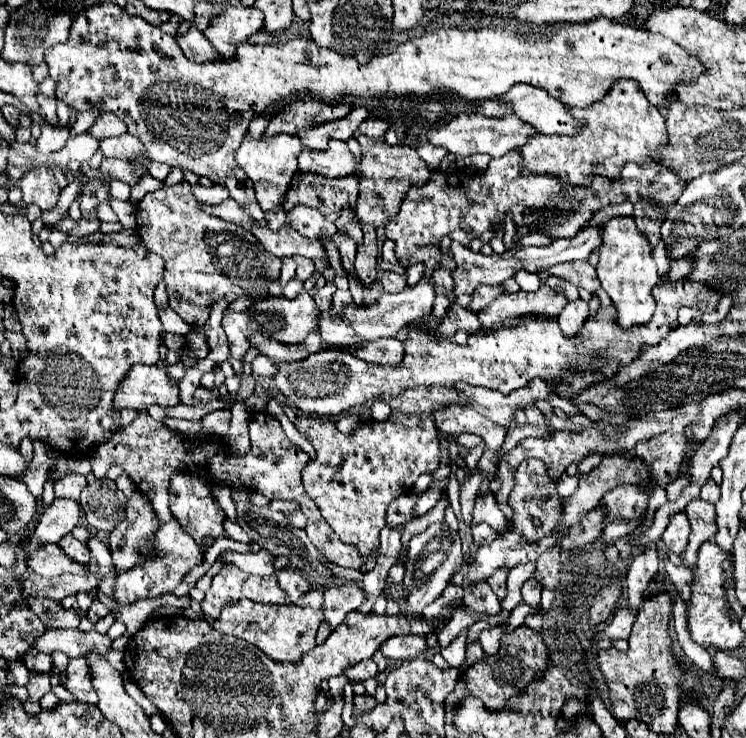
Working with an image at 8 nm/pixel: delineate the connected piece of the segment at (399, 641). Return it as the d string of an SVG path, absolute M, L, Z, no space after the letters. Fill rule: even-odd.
M393 635L379 647L379 651L393 661L411 661L427 651L427 643L423 635Z

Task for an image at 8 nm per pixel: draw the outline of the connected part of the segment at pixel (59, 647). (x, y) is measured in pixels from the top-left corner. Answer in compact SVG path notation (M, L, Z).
M47 629L41 637L35 639L29 653L47 653L47 655L51 655L53 651L63 651L73 659L73 657L83 655L83 649L89 649L89 645L95 645L93 649L99 649L99 653L107 653L107 661L119 673L125 671L123 651L113 649L111 639L103 633L97 633L97 631L83 633L79 629L57 629L57 631Z

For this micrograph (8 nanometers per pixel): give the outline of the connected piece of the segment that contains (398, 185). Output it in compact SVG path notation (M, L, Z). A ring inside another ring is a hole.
M359 135L357 141L363 149L361 169L359 169L359 199L357 199L357 217L361 223L371 223L373 227L383 227L397 213L403 197L411 189L411 185L425 185L431 181L433 171L425 165L425 161L417 155L413 145L387 145L383 139L371 139Z

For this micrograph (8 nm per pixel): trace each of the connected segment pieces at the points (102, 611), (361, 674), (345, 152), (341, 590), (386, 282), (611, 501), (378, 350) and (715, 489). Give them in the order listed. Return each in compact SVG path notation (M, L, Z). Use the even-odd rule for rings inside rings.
M93 601L93 605L91 605L91 609L87 611L87 619L89 621L93 621L93 623L97 623L101 617L105 617L105 615L109 615L111 613L111 609L109 607L105 607L103 603L99 603L99 601Z
M369 659L369 661L361 661L359 665L353 665L351 669L347 669L347 673L345 673L345 677L349 677L349 681L353 681L353 679L371 679L371 677L375 677L377 675L377 665L375 665L375 661L373 659Z
M337 141L337 149L327 149L327 153L321 153L321 163L317 169L321 169L321 175L327 177L349 177L355 175L357 163L353 153L349 151L347 143Z
M335 583L325 591L325 621L329 625L343 623L345 615L353 609L359 609L365 591L357 583Z
M385 271L381 277L381 283L383 283L385 293L401 293L407 287L407 275Z
M619 485L603 497L603 509L611 509L611 523L615 519L637 519L647 511L649 493L637 485Z
M393 337L379 339L379 341L357 345L351 353L363 361L369 361L369 363L395 365L403 359L403 343L399 339L393 339Z
M709 479L709 481L703 485L703 489L701 489L701 499L703 499L703 501L711 501L711 503L717 503L717 501L719 501L719 485L717 485L713 479Z

